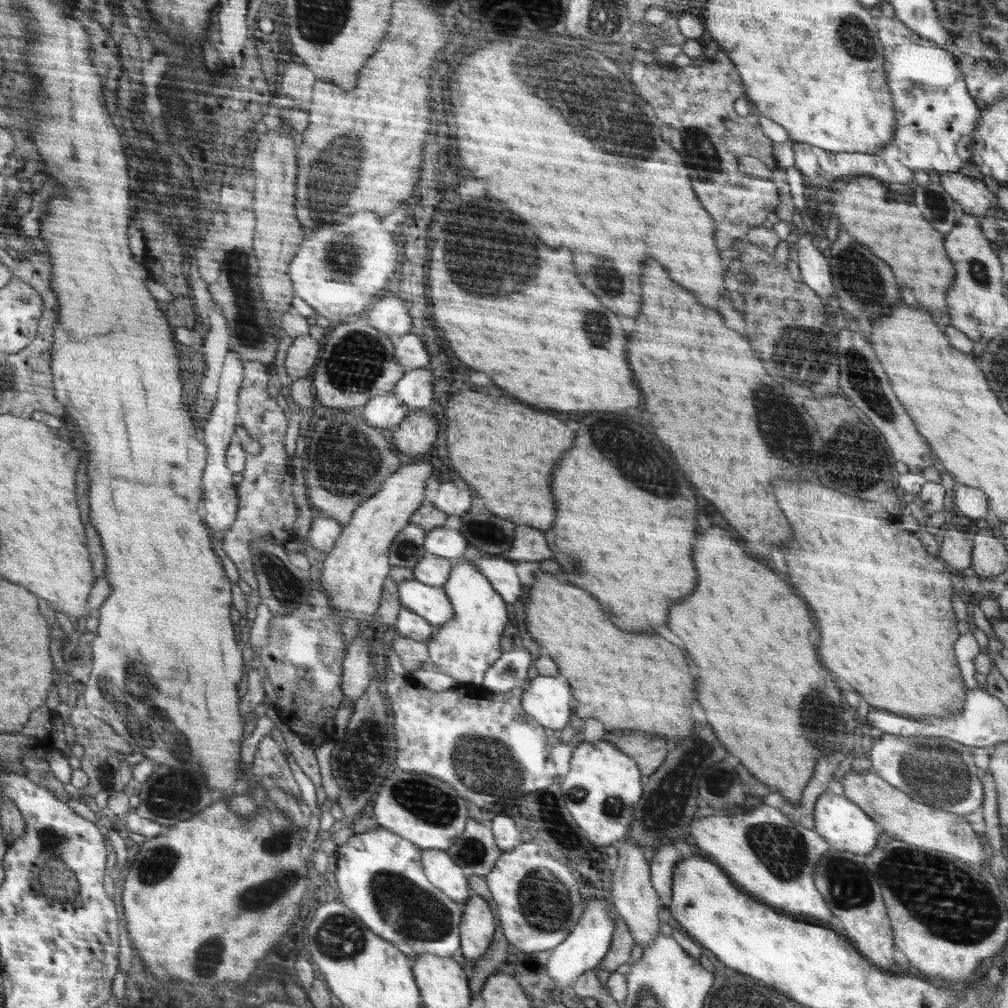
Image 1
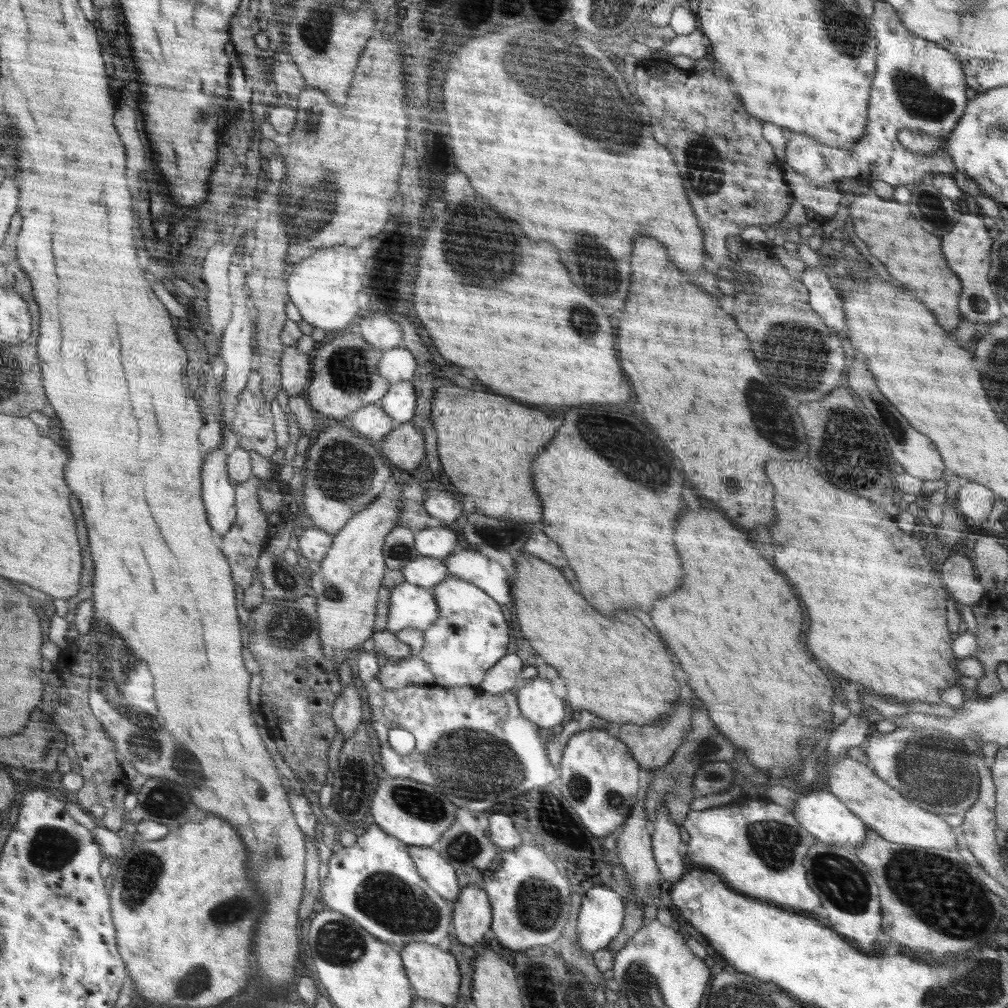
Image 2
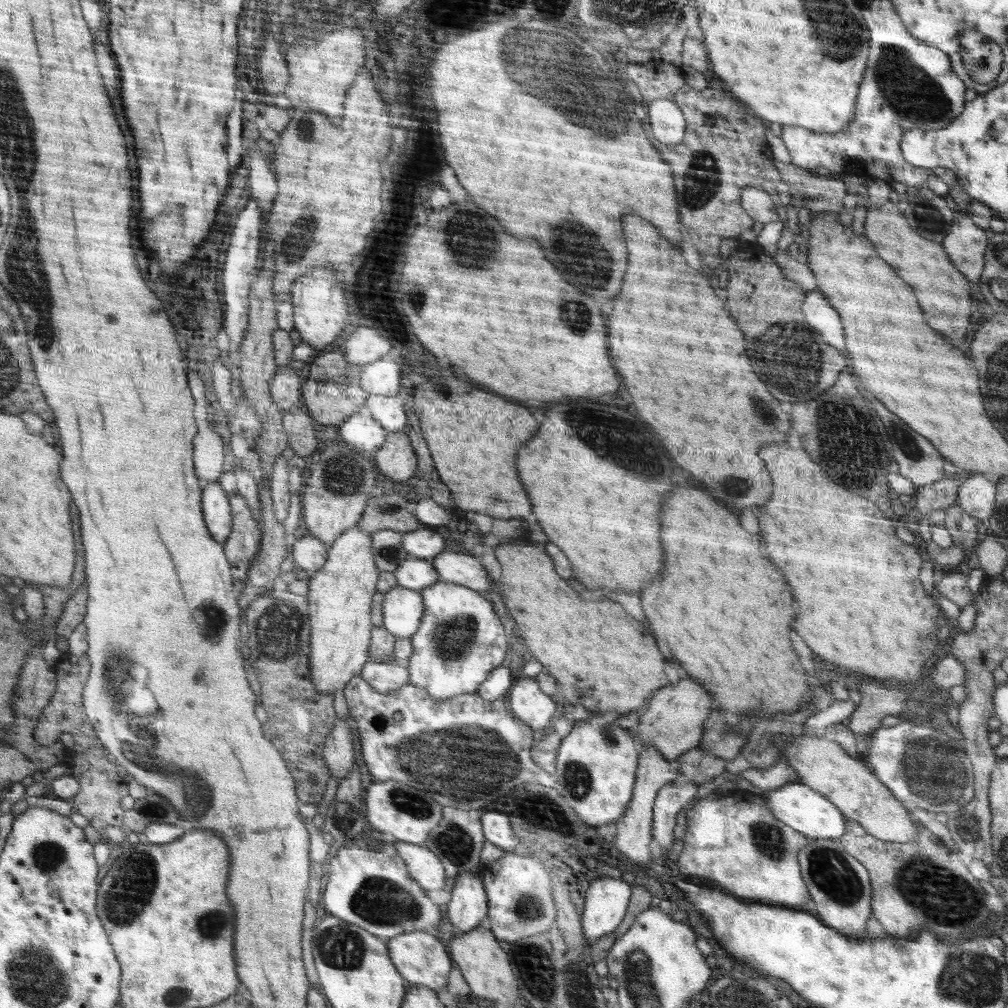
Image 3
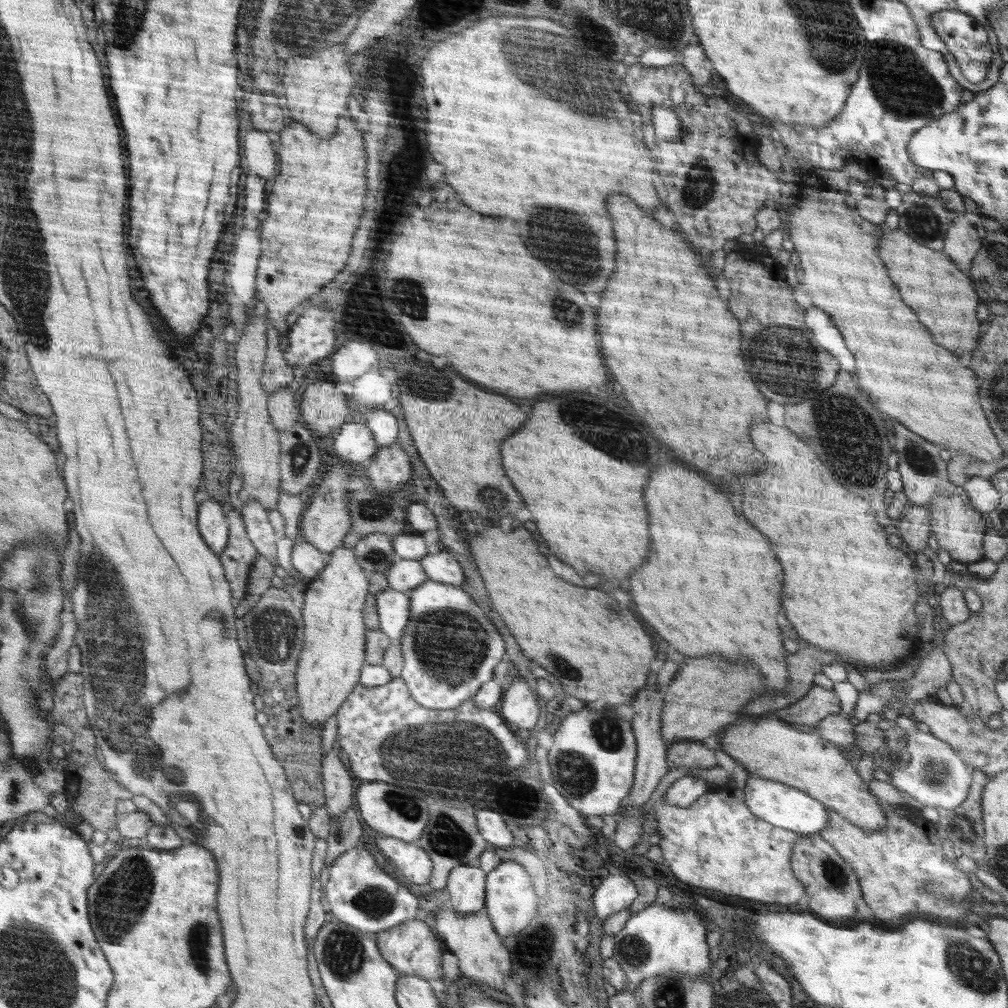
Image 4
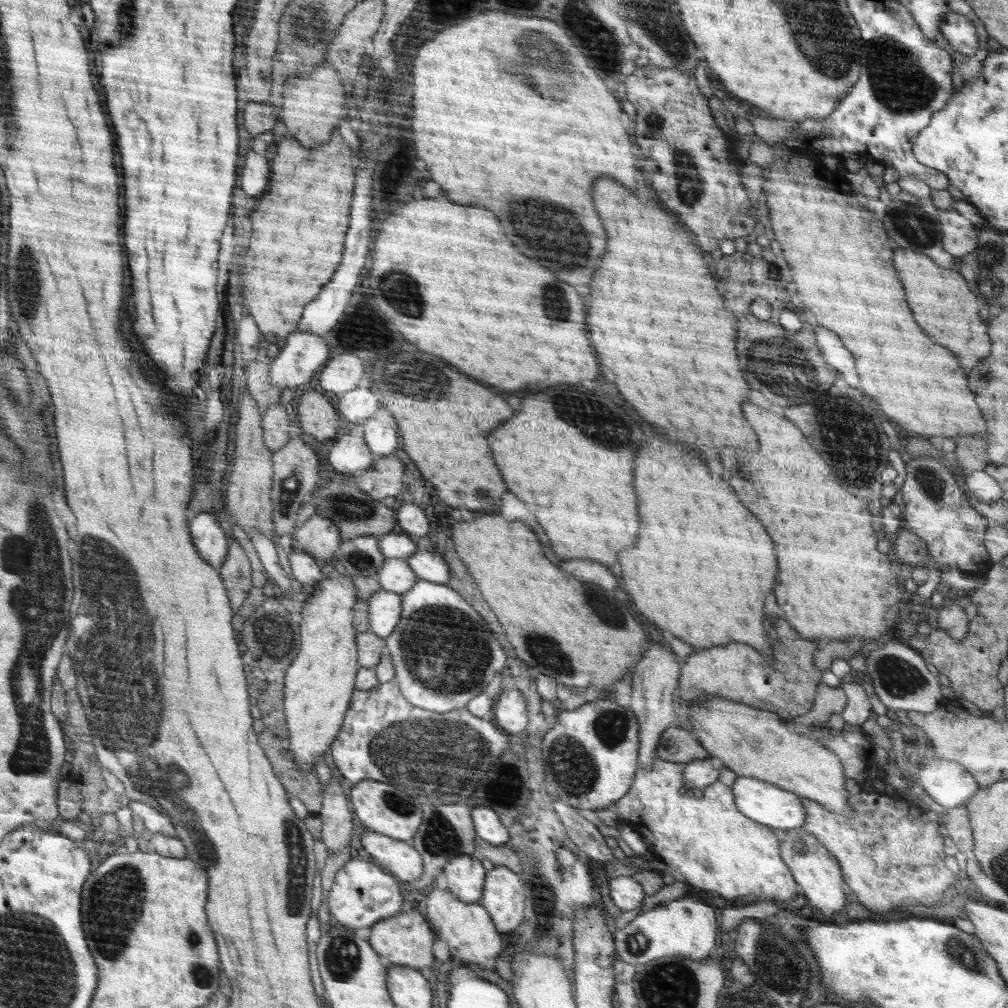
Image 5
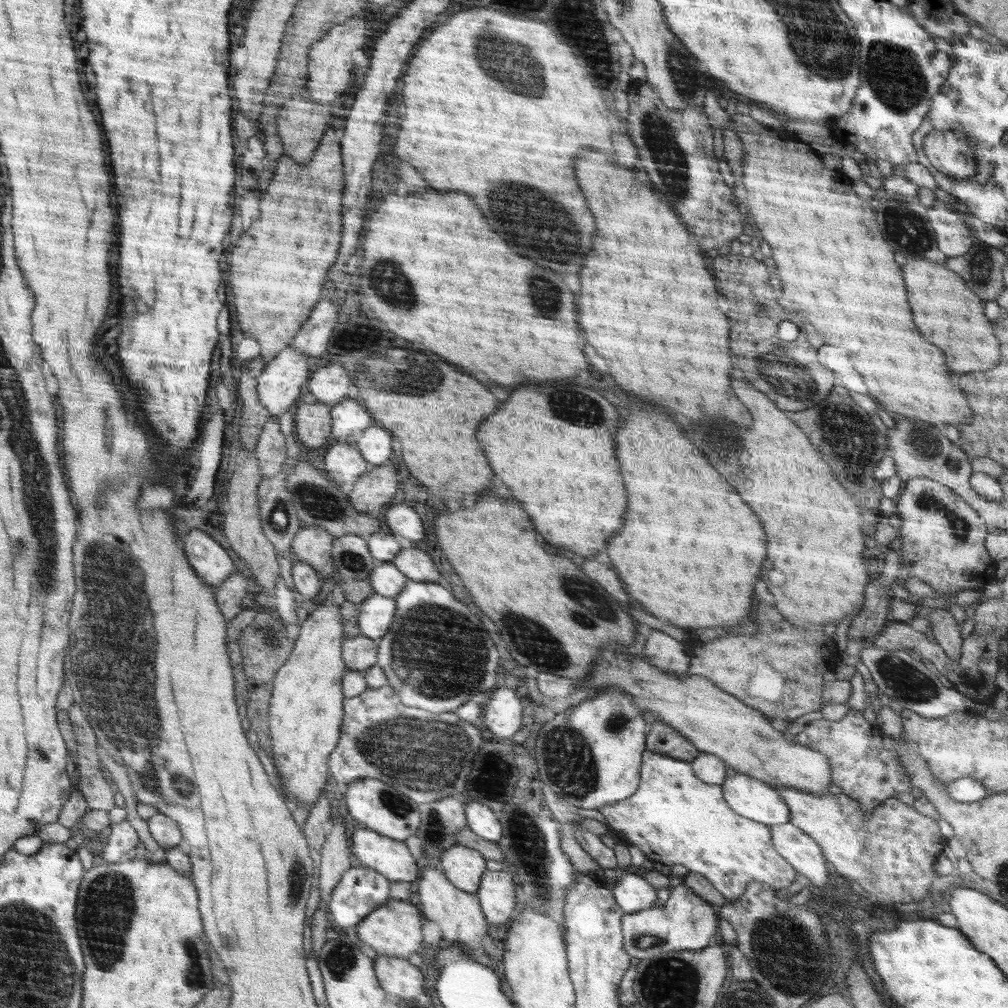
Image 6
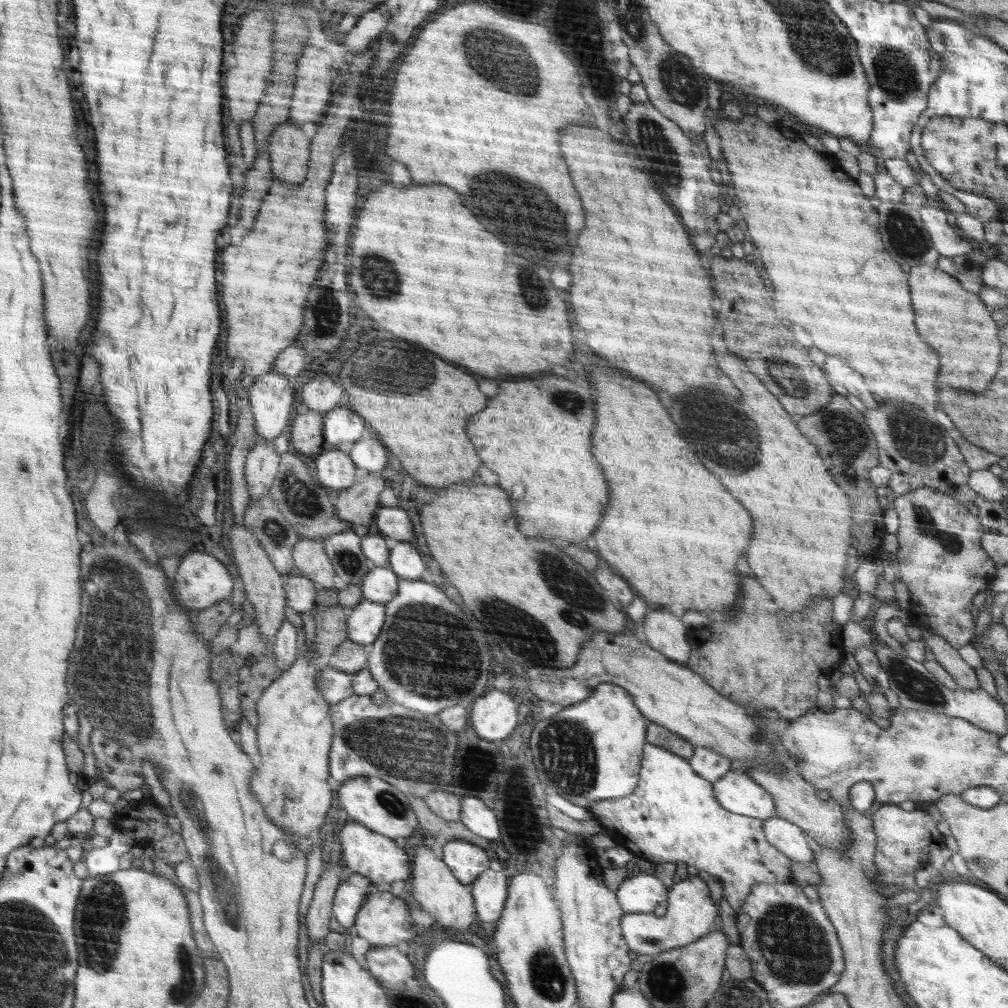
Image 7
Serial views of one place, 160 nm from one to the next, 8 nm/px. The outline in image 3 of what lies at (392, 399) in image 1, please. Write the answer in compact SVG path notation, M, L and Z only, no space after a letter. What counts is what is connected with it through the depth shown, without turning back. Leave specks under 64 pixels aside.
M363 412L347 418L339 428L342 442L364 452L376 452L385 443L388 434L380 423Z

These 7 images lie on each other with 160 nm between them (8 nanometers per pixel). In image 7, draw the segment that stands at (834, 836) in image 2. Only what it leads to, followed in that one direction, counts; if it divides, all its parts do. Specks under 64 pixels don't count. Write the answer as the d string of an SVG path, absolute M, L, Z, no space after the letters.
M728 771L712 783L718 804L734 814L766 820L775 816L770 795L746 773Z

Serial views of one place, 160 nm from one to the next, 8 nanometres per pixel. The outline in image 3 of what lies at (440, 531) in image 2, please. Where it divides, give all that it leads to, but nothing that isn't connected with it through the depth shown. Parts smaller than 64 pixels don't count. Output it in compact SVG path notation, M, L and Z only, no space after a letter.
M422 526L404 534L404 549L410 557L432 559L444 551L444 536Z

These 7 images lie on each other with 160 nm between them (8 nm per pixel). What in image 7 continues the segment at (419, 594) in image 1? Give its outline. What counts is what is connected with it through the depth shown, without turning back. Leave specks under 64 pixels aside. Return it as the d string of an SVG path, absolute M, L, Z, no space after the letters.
M362 599L346 619L348 639L360 645L377 641L385 624L385 603Z

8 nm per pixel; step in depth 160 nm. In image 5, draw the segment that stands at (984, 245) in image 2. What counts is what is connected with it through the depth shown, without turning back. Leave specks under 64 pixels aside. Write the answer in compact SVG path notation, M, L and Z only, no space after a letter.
M955 209L941 210L939 214L942 226L942 245L952 256L970 254L978 245L979 234L975 225Z

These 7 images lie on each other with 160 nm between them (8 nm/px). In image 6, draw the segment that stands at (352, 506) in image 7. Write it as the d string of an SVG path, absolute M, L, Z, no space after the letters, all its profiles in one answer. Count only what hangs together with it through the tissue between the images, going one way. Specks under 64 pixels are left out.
M381 464L370 471L366 471L358 477L358 480L351 487L347 487L347 499L358 512L372 512L382 508L386 502L392 500L392 496L398 490L398 480L396 480L396 470L392 464Z

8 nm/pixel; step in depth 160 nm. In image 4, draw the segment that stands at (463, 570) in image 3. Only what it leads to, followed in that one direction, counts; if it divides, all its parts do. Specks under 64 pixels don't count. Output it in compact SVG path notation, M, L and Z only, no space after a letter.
M448 552L428 554L418 560L430 580L452 585L464 584L462 566Z

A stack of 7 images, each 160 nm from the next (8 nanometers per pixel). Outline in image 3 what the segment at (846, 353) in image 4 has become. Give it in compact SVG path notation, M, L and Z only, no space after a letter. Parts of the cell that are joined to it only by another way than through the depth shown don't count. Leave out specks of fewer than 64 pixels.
M816 288L806 293L801 311L804 313L806 322L816 328L822 334L822 340L838 350L844 350L844 332L840 324L840 316L834 308L826 302L826 296Z

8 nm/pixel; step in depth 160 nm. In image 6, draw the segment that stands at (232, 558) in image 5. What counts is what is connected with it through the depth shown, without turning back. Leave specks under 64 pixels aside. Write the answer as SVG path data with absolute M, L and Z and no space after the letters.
M236 571L231 574L224 582L218 585L215 590L217 605L225 615L226 620L232 620L238 616L251 603L252 593L250 593L250 582L246 581L246 574Z

